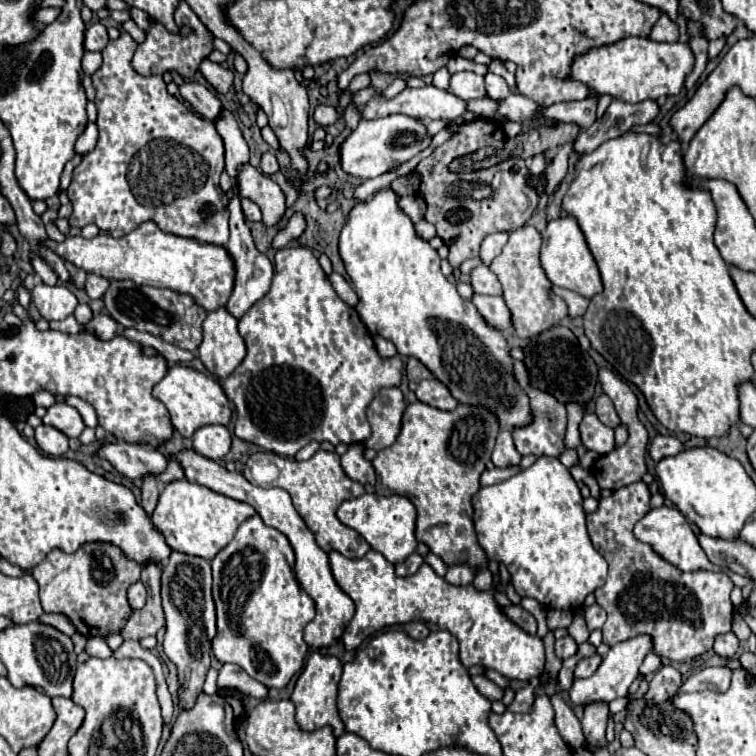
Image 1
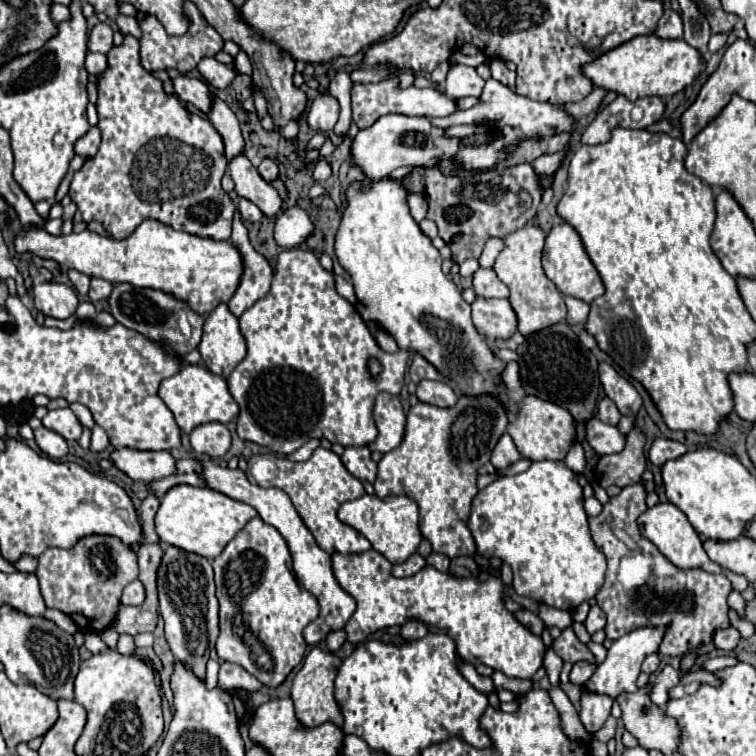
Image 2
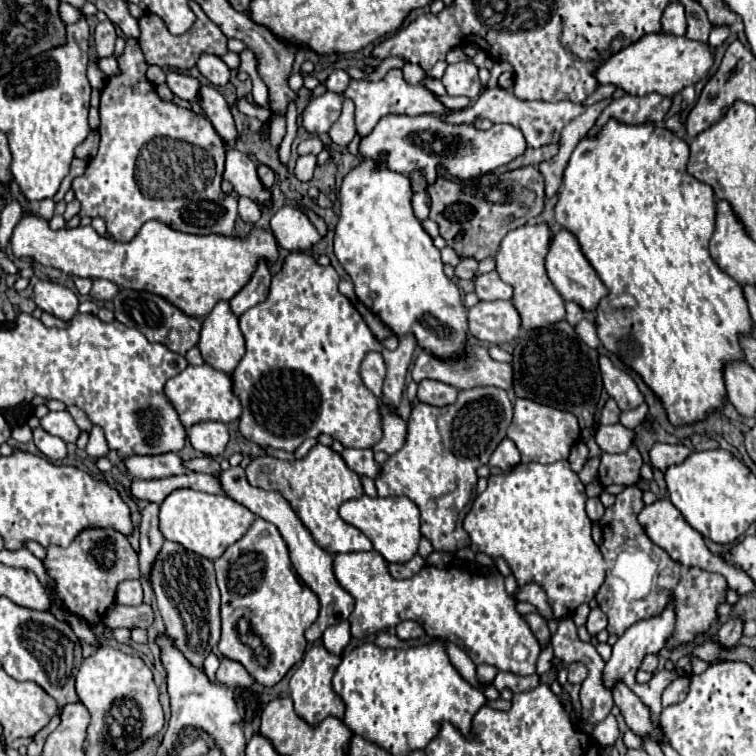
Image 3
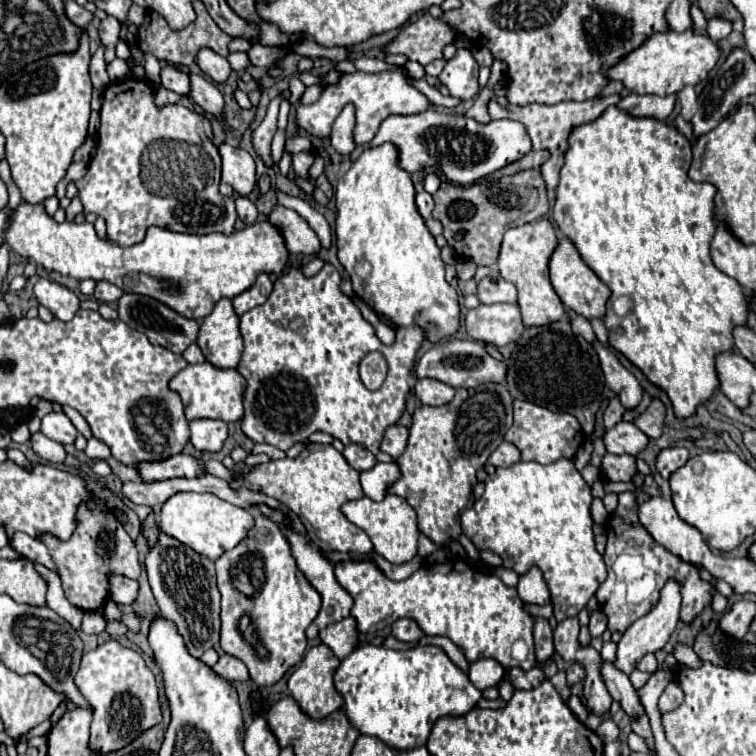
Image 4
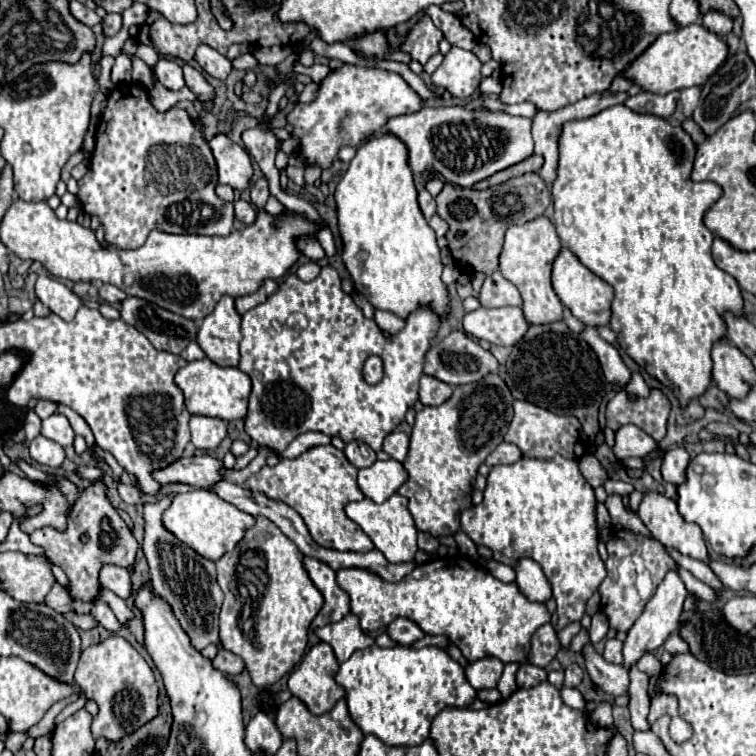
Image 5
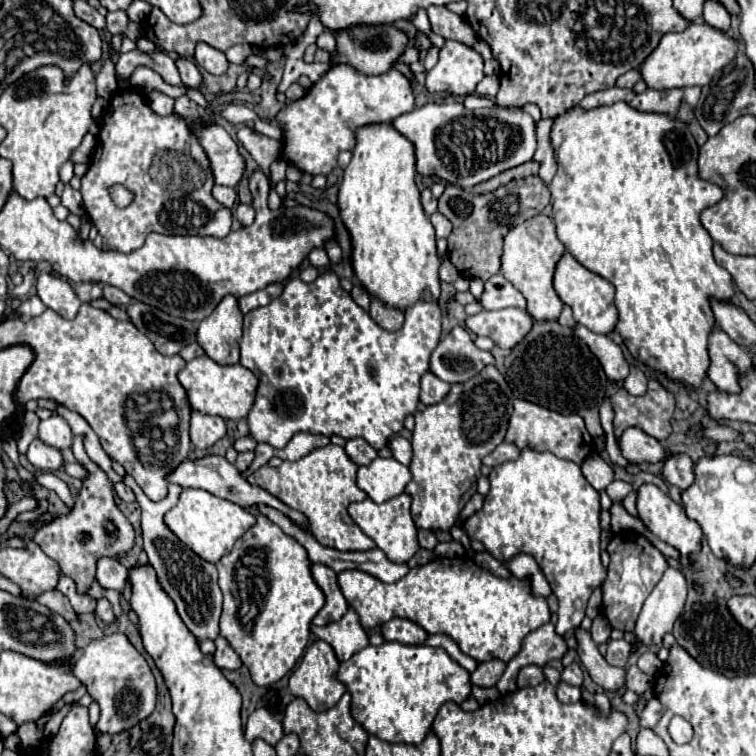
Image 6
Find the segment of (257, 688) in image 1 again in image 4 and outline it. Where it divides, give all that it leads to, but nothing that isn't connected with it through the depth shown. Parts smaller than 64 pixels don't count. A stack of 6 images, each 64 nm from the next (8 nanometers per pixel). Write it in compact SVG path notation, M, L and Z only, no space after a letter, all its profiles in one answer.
M222 654L218 658L218 662L212 666L212 670L216 674L220 674L224 680L228 682L238 682L238 680L248 680L248 670L244 666L242 660L230 656L230 654Z

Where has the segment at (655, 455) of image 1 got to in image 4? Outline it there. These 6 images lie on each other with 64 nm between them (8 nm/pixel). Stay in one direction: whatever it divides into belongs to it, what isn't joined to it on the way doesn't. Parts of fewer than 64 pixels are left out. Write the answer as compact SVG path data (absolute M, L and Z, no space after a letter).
M672 446L672 448L666 448L658 454L656 468L662 474L662 478L668 480L680 466L686 464L686 460L688 460L688 450L682 446Z

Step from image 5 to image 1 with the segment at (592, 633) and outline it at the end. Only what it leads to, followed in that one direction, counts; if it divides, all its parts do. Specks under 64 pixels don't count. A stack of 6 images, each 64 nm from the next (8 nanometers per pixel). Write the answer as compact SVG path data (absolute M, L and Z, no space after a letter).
M592 604L592 606L586 608L586 612L584 612L584 620L586 620L586 624L588 624L588 630L602 628L604 622L606 622L606 612L604 612L598 604Z

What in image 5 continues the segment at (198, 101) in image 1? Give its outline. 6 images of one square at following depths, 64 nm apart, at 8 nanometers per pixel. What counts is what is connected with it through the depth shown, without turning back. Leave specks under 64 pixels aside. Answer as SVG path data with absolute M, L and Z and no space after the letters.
M158 58L154 72L160 80L162 86L166 86L168 90L180 90L184 88L184 76L182 76L182 66L176 60L170 58Z

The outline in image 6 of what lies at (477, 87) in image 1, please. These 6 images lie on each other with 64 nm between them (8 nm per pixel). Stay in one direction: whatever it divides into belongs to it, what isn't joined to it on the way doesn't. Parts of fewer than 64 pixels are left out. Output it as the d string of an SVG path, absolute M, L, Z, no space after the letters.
M446 40L440 48L438 64L426 72L428 92L452 92L458 96L474 94L478 82L484 78L482 56L456 40Z

